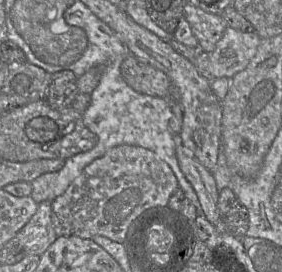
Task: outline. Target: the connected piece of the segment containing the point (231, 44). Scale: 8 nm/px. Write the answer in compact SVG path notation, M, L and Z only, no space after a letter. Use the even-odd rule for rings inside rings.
M227 27L215 49L209 53L212 78L232 78L244 70L256 54L261 38L255 32L241 32Z

